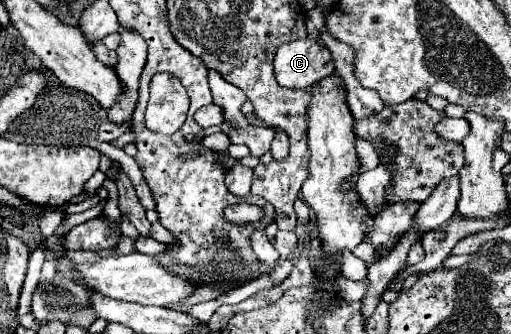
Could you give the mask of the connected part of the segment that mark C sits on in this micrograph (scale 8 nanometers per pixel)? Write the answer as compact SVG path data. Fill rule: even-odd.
M317 41L283 43L275 53L275 79L287 89L305 89L335 69L327 47Z

